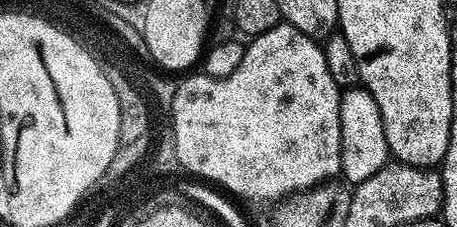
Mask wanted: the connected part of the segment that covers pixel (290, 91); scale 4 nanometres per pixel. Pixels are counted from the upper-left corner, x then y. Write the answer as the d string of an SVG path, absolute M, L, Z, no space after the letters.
M281 22L277 26L273 26L273 30L265 30L265 34L250 37L249 43L243 50L241 66L237 66L237 70L233 70L233 74L229 74L229 78L213 78L206 74L191 75L195 74L184 75L178 81L169 115L170 127L175 127L173 143L176 148L178 167L182 171L192 172L190 174L192 177L203 182L210 182L212 185L226 190L232 197L240 196L243 200L256 200L259 204L267 204L270 200L279 202L284 198L291 198L308 189L334 181L340 175L341 106L339 105L339 97L341 90L337 86L337 82L333 82L333 74L329 74L329 66L325 62L325 54L318 39L306 36L291 24Z

